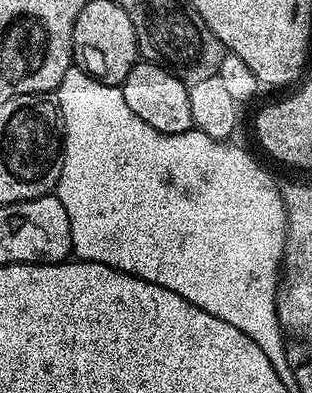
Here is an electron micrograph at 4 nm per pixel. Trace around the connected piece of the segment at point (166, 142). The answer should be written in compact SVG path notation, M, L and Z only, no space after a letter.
M74 64L68 68L61 80L57 91L57 105L59 115L63 117L64 129L63 167L57 196L69 216L71 249L76 259L105 264L109 268L132 274L141 280L161 284L161 288L169 288L169 292L177 292L197 308L225 320L225 324L231 324L231 318L227 318L227 314L235 314L235 310L247 310L247 314L255 318L255 310L263 310L263 302L271 306L271 294L277 297L279 292L283 249L286 246L287 236L287 211L284 210L281 186L279 188L271 179L270 172L253 155L246 154L239 146L230 146L230 141L214 139L198 128L180 134L166 134L157 132L157 128L149 128L149 124L145 124L145 120L141 120L137 112L132 112L129 104L125 104L125 96L120 87L98 82Z

